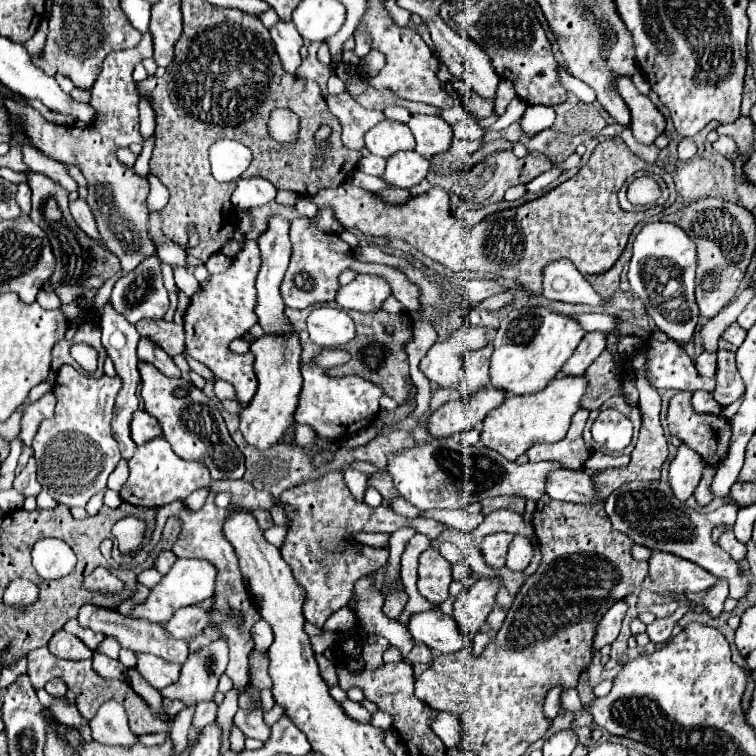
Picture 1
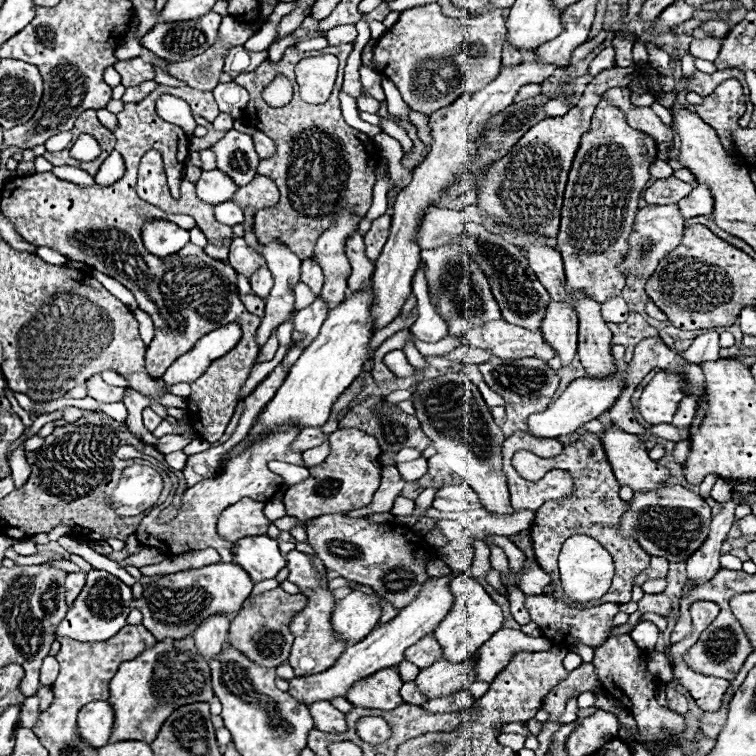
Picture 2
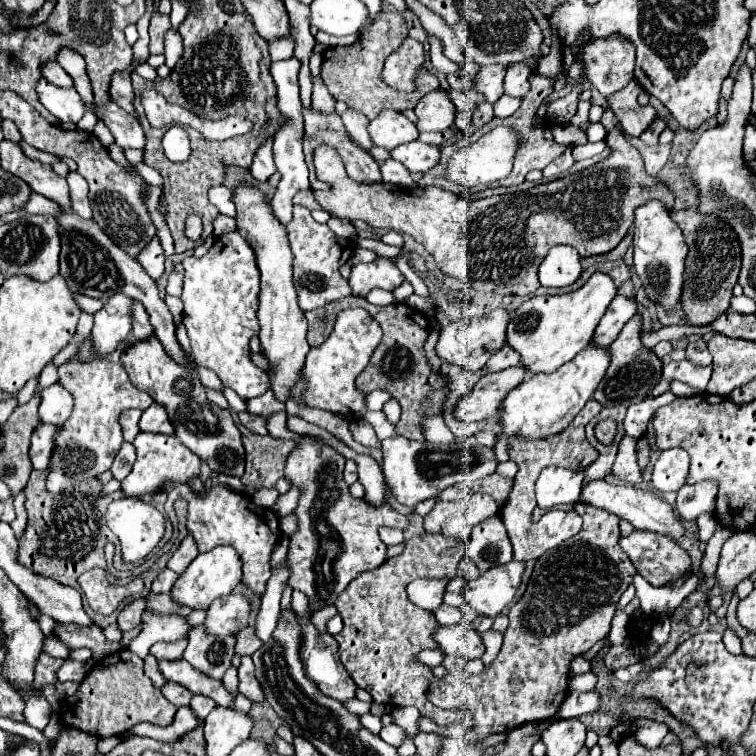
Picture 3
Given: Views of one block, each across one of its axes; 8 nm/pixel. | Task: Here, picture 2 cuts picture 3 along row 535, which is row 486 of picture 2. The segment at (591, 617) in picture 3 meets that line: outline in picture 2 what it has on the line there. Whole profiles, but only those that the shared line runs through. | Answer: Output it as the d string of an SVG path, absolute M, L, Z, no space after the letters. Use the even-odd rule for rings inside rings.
M582 434L580 440L566 446L562 450L562 454L558 454L554 458L540 458L540 456L530 454L530 460L524 460L524 472L522 472L522 460L518 466L520 466L518 472L524 478L526 478L526 474L536 474L536 468L540 470L538 476L550 468L562 468L562 470L568 470L576 482L576 492L570 498L566 498L562 502L558 502L558 500L544 502L536 510L536 518L534 518L532 528L530 528L530 538L532 538L536 562L540 564L540 568L546 574L552 576L550 584L552 584L554 592L550 596L560 600L560 596L564 594L560 588L560 578L558 578L558 554L560 554L564 540L570 538L572 534L588 534L588 536L596 538L612 554L614 562L616 562L616 574L614 574L614 580L612 580L608 594L604 594L596 602L588 602L586 606L600 606L604 602L620 602L620 604L628 602L632 598L632 582L640 572L644 572L648 568L650 554L646 554L634 538L622 538L618 534L620 514L624 514L624 510L628 510L628 504L618 498L620 484L616 482L612 468L608 466L608 458L604 458L604 452L600 450L600 436Z

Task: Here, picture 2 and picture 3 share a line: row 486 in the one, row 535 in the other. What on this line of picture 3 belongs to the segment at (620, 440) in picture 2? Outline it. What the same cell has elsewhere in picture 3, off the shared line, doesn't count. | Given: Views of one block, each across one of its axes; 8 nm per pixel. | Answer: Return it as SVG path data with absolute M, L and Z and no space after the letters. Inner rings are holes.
M632 532L628 538L620 538L620 546L636 566L638 574L644 576L652 586L666 586L692 572L692 560L686 550L682 550L674 540L668 540L666 536L656 536L652 532Z

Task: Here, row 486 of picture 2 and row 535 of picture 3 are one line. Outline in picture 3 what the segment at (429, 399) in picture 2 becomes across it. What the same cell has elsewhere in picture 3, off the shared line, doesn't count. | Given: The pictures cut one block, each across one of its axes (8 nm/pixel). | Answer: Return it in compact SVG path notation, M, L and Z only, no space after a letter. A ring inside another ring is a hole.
M486 518L472 530L470 542L466 544L466 556L470 556L480 570L512 560L512 546L500 518Z

